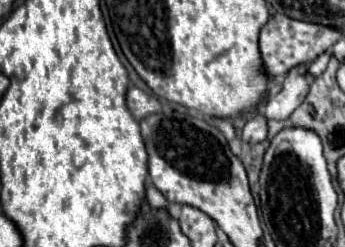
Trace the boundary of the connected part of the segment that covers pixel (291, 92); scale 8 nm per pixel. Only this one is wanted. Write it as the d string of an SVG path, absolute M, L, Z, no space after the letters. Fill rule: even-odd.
M308 65L304 67L296 67L292 69L286 79L284 79L284 87L278 95L274 95L266 109L264 109L264 117L266 119L276 119L276 121L282 121L282 119L288 119L292 115L292 111L304 101L306 93L308 93L308 85L310 85L310 79L302 77L300 71L304 71Z

